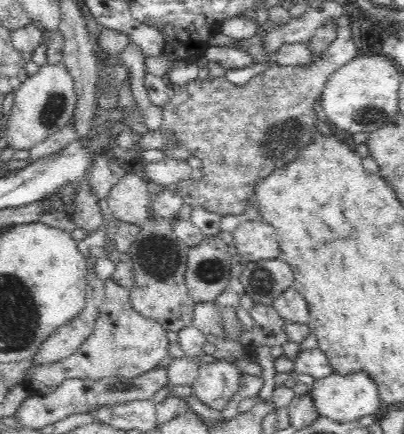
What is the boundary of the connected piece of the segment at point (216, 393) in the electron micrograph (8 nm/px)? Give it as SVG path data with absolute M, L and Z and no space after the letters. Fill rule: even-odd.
M216 359L199 367L192 392L206 403L206 407L218 409L228 416L231 413L228 405L240 389L240 375L242 371L231 359Z

